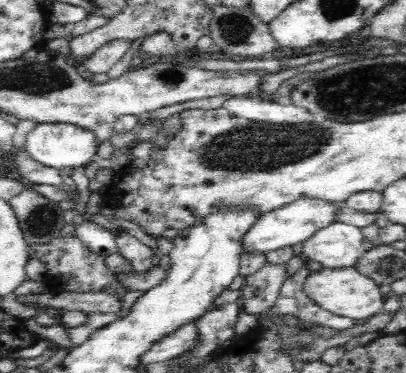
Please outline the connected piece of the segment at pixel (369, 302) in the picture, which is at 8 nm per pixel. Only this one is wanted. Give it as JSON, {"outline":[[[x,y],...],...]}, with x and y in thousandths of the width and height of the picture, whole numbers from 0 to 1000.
{"outline":[[[874,713],[837,721],[796,721],[768,727],[746,761],[751,783],[771,810],[805,828],[815,842],[877,858],[916,853],[943,834],[948,799],[933,780],[933,764],[909,740],[889,735]]]}

